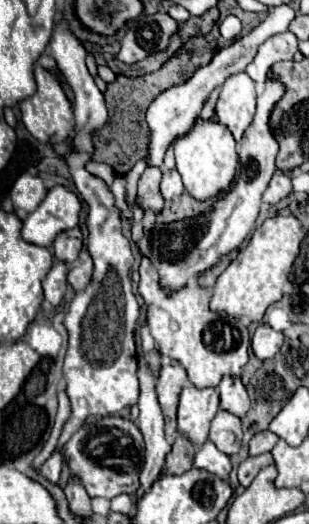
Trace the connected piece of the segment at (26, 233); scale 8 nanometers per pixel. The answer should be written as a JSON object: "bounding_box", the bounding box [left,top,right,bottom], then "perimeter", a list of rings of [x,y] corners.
{"bounding_box":[21,186,79,248],"perimeter":[[[55,186],[47,192],[39,208],[23,220],[21,236],[29,244],[49,248],[59,232],[79,224],[79,210],[79,196],[65,190],[63,186]]]}

